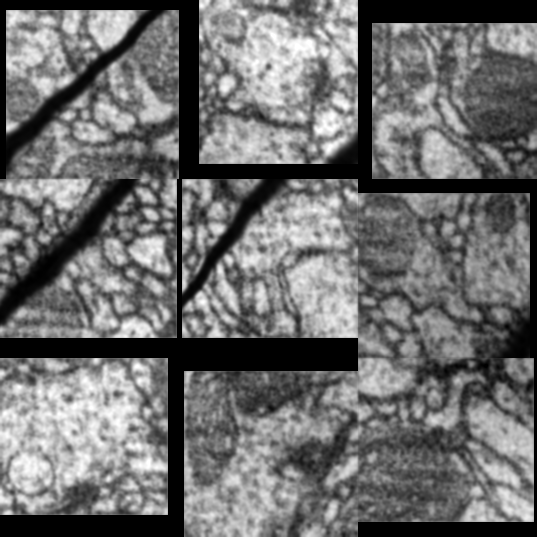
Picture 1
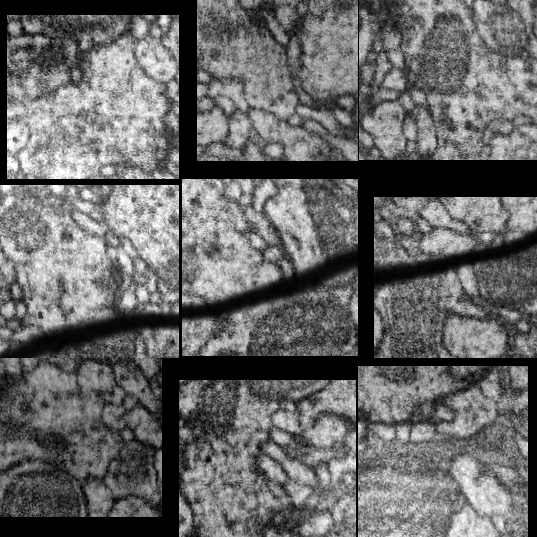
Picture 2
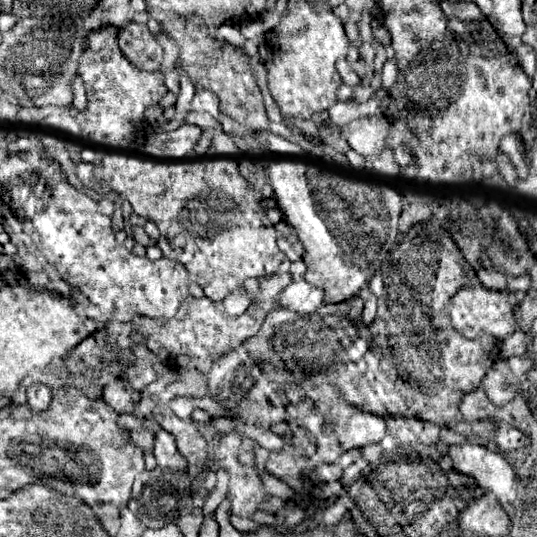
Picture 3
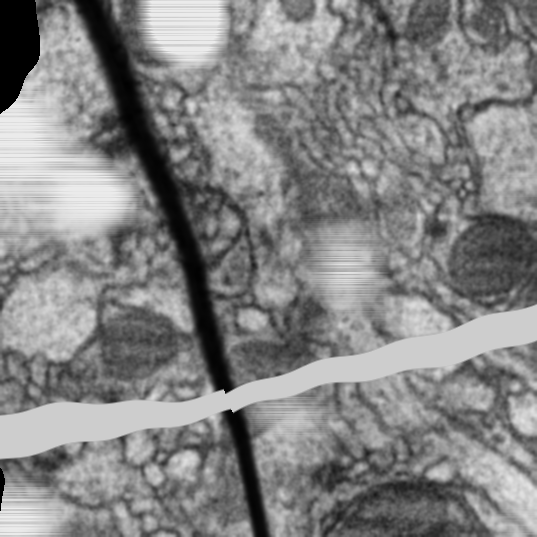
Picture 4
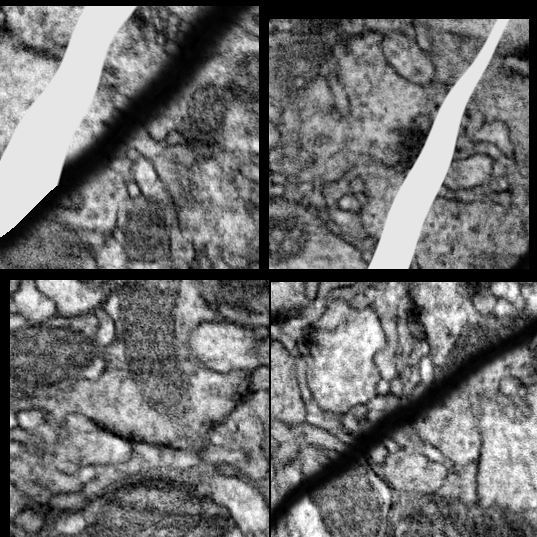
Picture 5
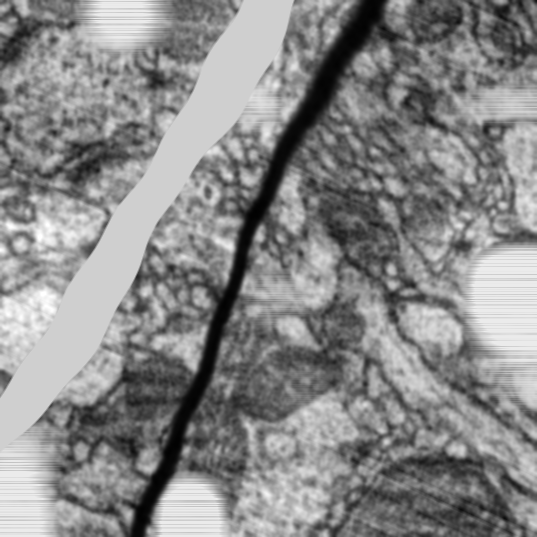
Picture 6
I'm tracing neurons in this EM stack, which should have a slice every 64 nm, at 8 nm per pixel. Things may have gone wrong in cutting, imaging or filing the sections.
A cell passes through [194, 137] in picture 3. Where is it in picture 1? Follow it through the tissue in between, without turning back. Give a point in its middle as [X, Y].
[370, 340]

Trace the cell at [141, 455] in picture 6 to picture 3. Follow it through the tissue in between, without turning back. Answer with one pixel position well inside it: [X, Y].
[120, 395]

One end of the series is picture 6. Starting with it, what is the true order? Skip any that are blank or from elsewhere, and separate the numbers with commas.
6, 4, 1, 2, 5, 3

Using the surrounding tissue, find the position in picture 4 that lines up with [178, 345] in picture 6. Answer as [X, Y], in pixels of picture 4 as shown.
[162, 302]

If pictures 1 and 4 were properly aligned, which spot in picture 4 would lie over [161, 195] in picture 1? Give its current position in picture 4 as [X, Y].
[197, 389]

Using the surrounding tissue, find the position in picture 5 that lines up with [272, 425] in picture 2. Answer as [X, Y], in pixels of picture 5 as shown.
[17, 424]

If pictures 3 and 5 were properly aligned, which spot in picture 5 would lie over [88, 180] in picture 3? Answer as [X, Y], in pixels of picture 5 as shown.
[346, 227]

